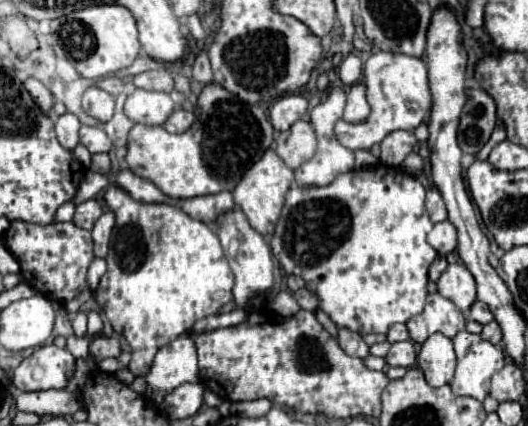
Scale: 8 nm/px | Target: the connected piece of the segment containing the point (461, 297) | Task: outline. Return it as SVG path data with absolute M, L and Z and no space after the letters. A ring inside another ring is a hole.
M450 263L448 269L440 275L436 285L438 285L438 293L450 299L460 311L468 311L470 305L476 301L474 277L460 263Z

